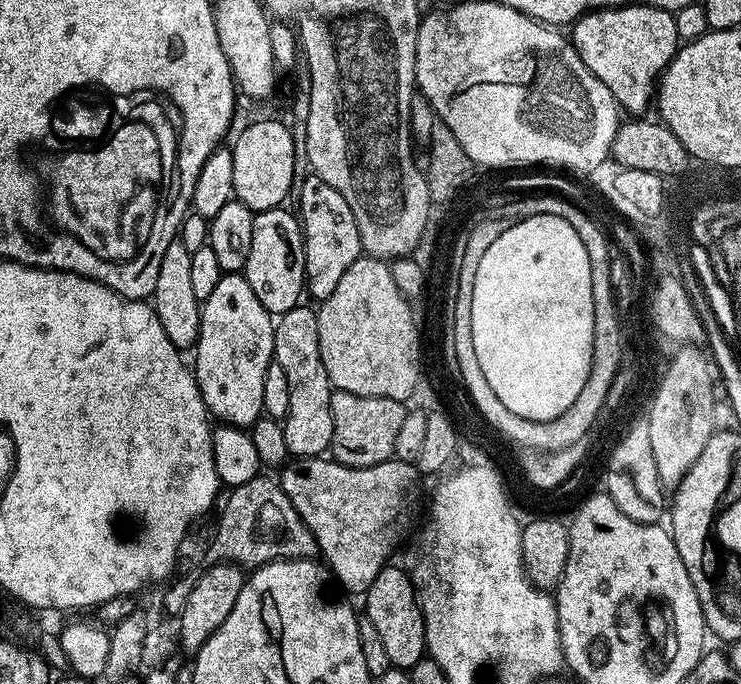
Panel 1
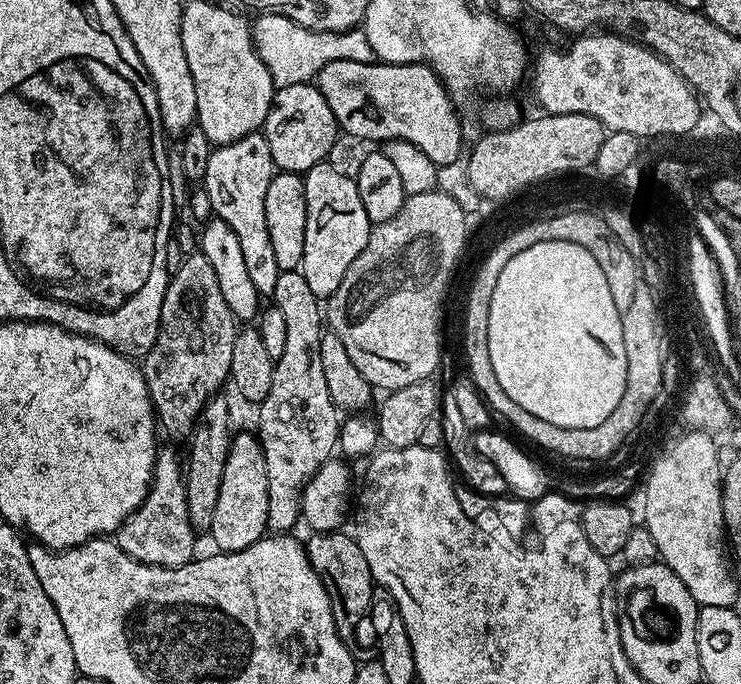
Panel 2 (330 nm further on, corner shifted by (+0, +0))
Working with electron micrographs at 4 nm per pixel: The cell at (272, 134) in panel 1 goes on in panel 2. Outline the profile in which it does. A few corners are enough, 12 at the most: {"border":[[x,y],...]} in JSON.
{"border":[[312,82],[277,88],[262,131],[273,165],[329,159],[334,110]]}

